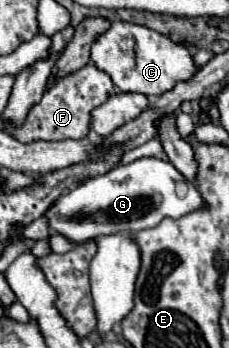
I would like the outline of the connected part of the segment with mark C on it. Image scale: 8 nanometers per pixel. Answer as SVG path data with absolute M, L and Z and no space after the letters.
M113 22L91 46L91 58L95 66L107 72L113 84L121 92L141 92L147 96L161 96L169 92L177 82L189 80L195 74L193 56L185 46L171 42L167 36L149 30L147 26L131 22Z

